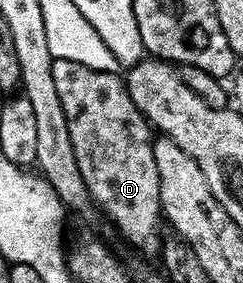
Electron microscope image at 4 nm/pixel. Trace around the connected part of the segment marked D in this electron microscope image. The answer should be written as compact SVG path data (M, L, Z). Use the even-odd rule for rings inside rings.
M54 58L53 82L65 110L69 124L69 140L73 141L73 153L77 156L77 168L85 180L85 188L91 194L91 201L100 206L111 217L119 234L135 250L143 254L158 255L161 250L159 225L164 225L161 202L161 180L157 176L157 162L153 160L153 132L147 119L133 104L126 81L118 73L103 73L73 60Z

